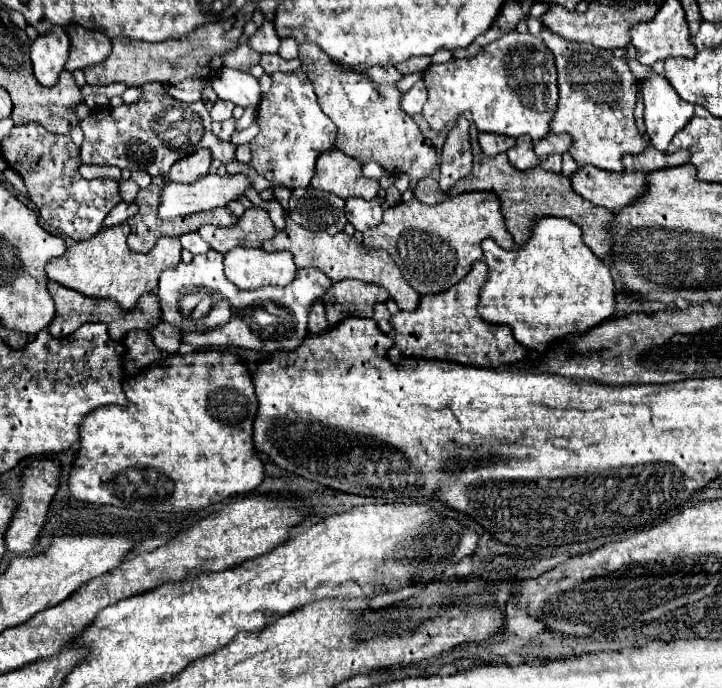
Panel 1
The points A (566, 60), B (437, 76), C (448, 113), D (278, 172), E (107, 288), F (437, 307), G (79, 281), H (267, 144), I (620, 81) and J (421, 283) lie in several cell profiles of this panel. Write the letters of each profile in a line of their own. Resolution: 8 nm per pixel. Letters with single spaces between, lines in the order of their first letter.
A I
B C
D H
E G
F
J

